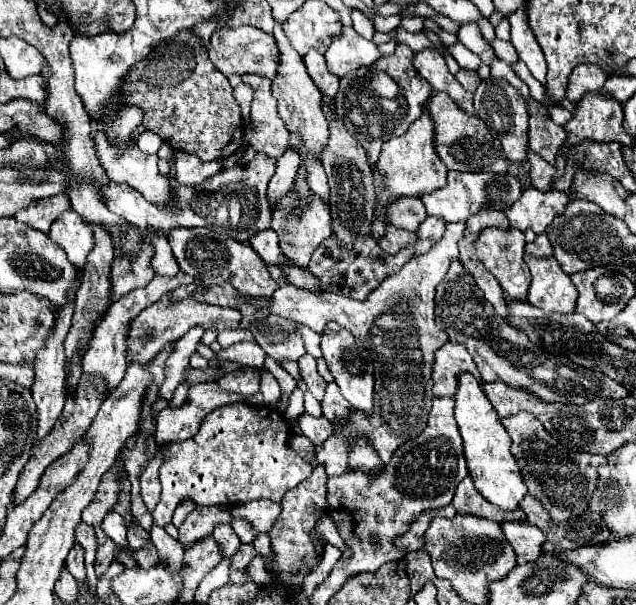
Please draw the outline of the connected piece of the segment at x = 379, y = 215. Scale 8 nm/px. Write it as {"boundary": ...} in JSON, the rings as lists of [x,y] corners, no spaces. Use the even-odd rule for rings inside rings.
{"boundary":[[[424,112],[410,128],[404,136],[392,138],[388,142],[382,144],[382,152],[380,152],[380,160],[378,160],[378,172],[384,174],[382,176],[382,184],[384,190],[378,196],[378,206],[374,210],[374,222],[372,222],[372,238],[378,242],[380,238],[384,238],[386,234],[386,224],[388,224],[388,216],[386,216],[386,208],[402,198],[402,196],[422,196],[422,194],[430,194],[436,188],[442,188],[446,184],[446,168],[442,164],[442,160],[436,156],[434,148],[432,148],[432,120],[428,120],[428,112]]]}

